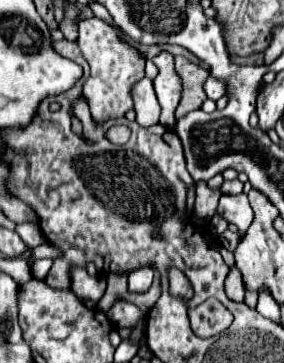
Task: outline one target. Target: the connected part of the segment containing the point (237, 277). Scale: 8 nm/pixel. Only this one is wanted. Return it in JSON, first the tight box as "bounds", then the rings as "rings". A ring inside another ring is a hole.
{"bounds":[225,266,243,302],"rings":[[[231,266],[231,272],[227,274],[225,292],[231,300],[243,302],[243,282],[241,282],[241,272],[237,270],[237,266]]]}

